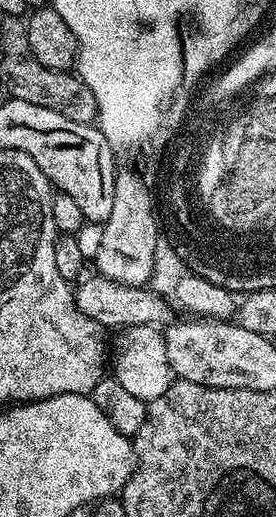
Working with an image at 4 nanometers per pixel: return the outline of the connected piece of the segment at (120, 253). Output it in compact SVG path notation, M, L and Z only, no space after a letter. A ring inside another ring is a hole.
M122 171L113 181L115 186L115 206L111 206L111 214L105 219L101 229L103 242L99 242L99 250L95 257L96 271L102 276L111 278L120 284L140 288L148 285L153 276L153 255L157 252L157 220L153 217L153 200L150 189L137 184L137 188L129 188L127 171Z

